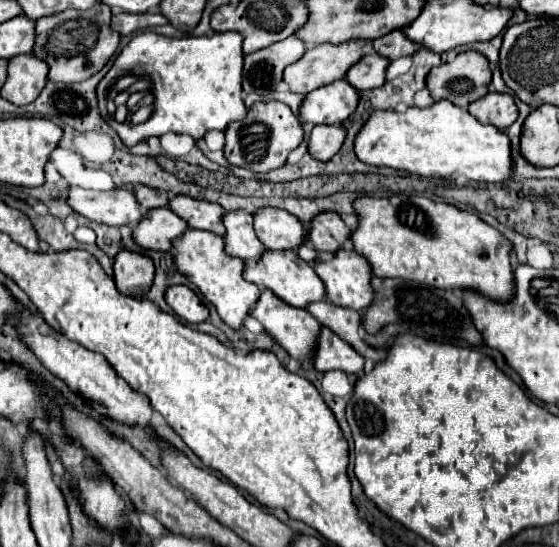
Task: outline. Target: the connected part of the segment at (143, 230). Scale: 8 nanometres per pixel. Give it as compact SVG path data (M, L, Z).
M153 208L133 230L133 238L141 248L169 252L173 248L173 240L183 236L187 228L187 222L175 216L173 210Z

